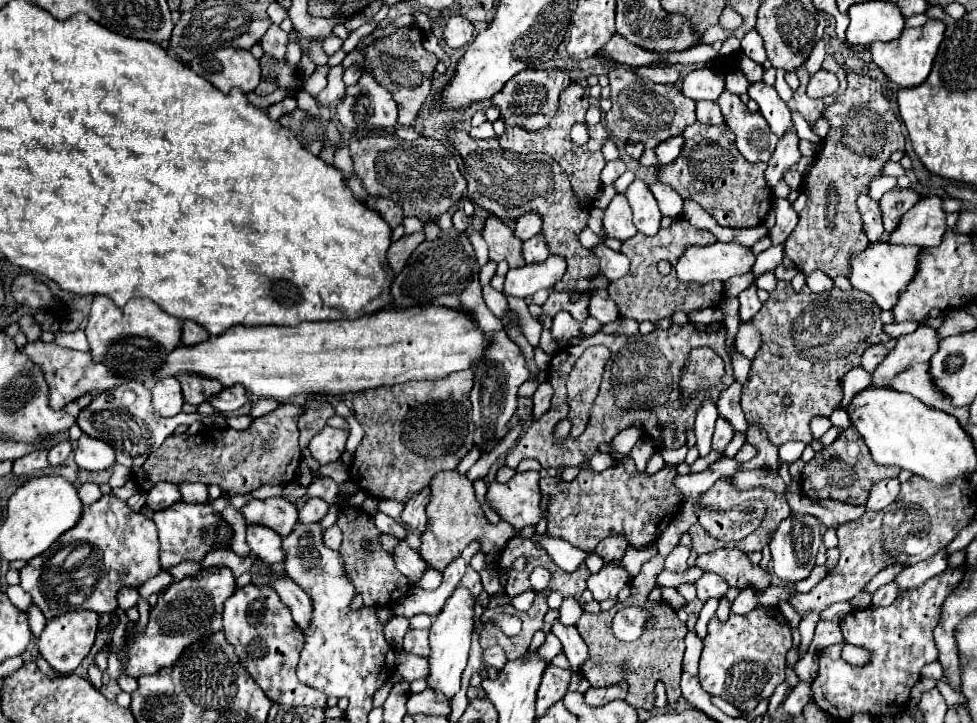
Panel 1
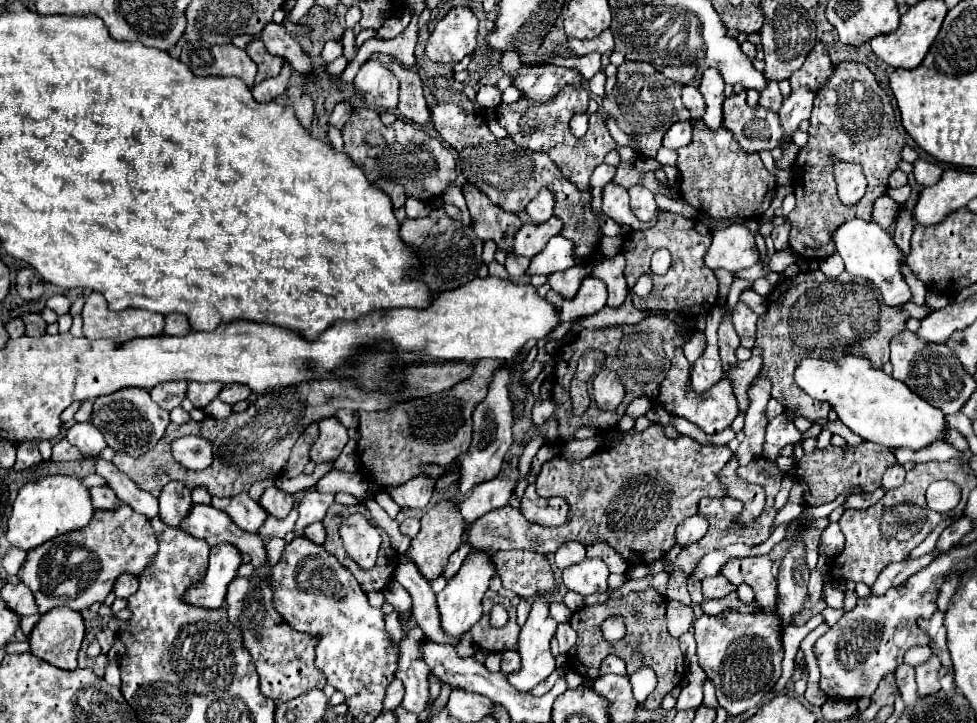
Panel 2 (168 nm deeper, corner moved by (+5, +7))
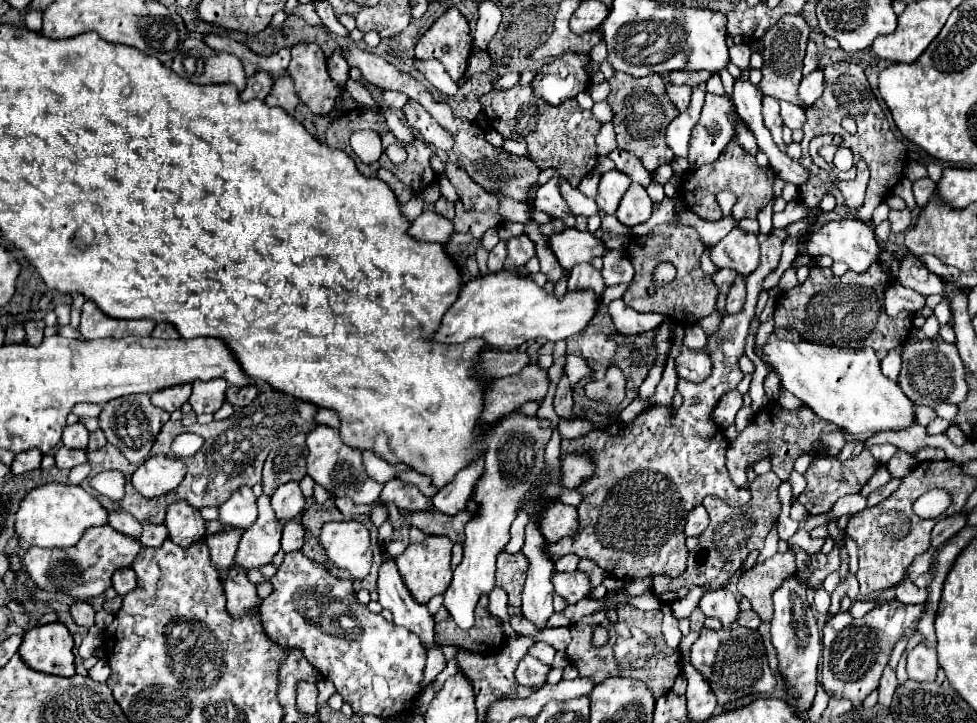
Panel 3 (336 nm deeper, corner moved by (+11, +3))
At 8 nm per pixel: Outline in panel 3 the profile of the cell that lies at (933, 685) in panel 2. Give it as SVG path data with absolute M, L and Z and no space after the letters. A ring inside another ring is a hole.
M915 646L909 652L907 658L907 672L911 680L919 680L919 682L933 682L935 674L937 674L939 662L937 662L937 654L935 648L929 646Z

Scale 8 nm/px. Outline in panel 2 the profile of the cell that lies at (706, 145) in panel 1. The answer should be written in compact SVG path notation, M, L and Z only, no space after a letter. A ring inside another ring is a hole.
M693 120L691 144L677 150L679 192L699 212L711 218L757 218L763 216L775 196L775 180L763 166L759 154L743 154L727 128L711 130L703 120Z

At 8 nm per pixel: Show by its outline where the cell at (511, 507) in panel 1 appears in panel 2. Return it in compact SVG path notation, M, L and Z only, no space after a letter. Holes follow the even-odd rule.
M529 484L525 490L525 496L521 498L519 510L533 524L559 526L567 520L569 506L563 498L541 498L535 492L535 484Z

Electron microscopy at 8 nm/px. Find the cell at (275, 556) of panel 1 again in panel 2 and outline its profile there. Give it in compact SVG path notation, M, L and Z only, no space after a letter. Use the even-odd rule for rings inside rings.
M247 492L237 494L235 498L211 498L211 506L227 512L231 516L231 520L245 532L255 534L259 530L259 526L263 526L263 522L267 520L267 512L249 498Z

